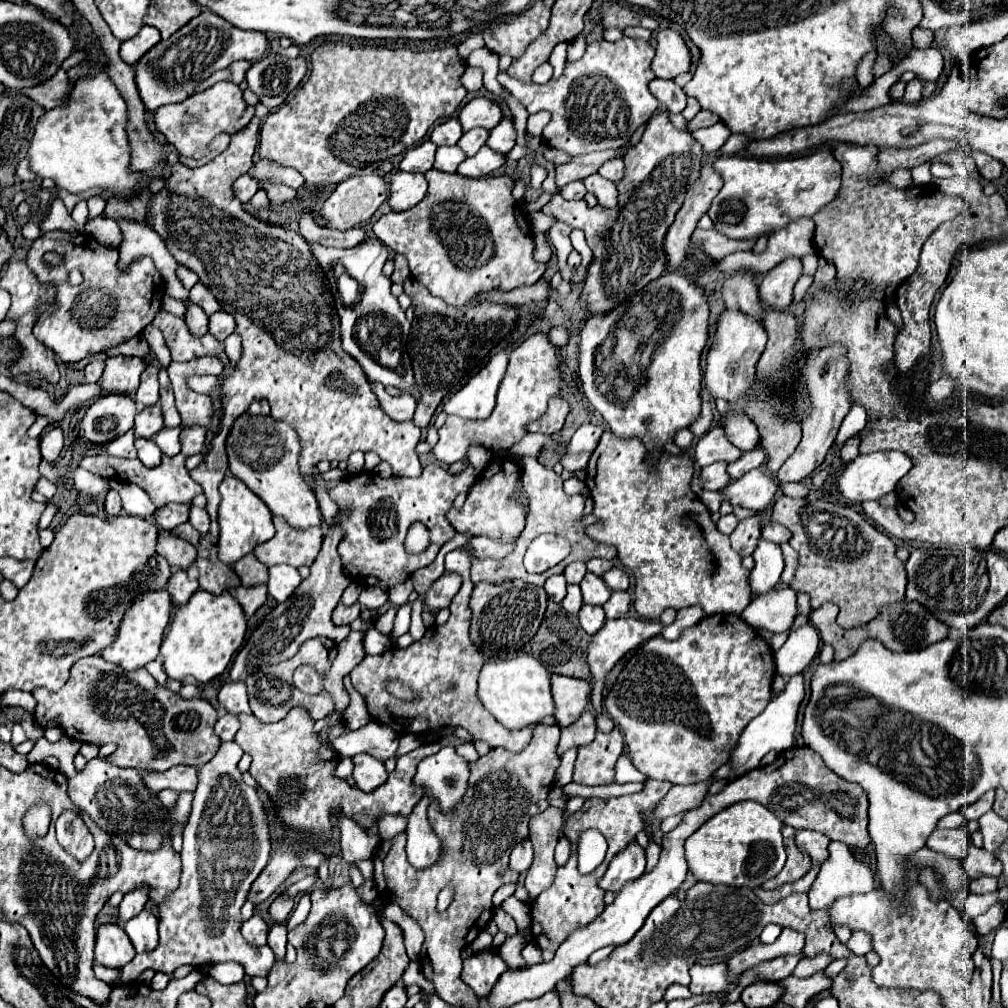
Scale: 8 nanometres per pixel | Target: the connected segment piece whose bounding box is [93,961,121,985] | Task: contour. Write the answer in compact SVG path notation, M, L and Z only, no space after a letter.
M96 961L93 962L93 970L95 976L98 979L110 985L115 984L121 976L120 969L111 969L111 968L103 967L102 965L99 965Z

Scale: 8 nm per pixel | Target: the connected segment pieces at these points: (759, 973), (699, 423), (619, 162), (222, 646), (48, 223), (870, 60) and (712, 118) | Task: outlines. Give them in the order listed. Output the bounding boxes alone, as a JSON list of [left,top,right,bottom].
[[723,955,799,1002],[689,401,713,437],[599,159,623,181],[160,569,247,683],[41,199,83,233],[857,51,877,89],[687,111,719,131]]

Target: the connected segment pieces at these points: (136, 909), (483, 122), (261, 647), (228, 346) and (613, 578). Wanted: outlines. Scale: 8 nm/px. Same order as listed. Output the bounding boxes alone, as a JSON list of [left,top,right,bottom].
[[117,889,147,923],[459,97,503,131],[231,511,351,681],[225,333,241,365],[603,567,629,591]]

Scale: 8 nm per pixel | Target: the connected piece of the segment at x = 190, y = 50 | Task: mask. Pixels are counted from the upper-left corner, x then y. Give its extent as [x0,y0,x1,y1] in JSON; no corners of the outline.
[135,11,269,113]

